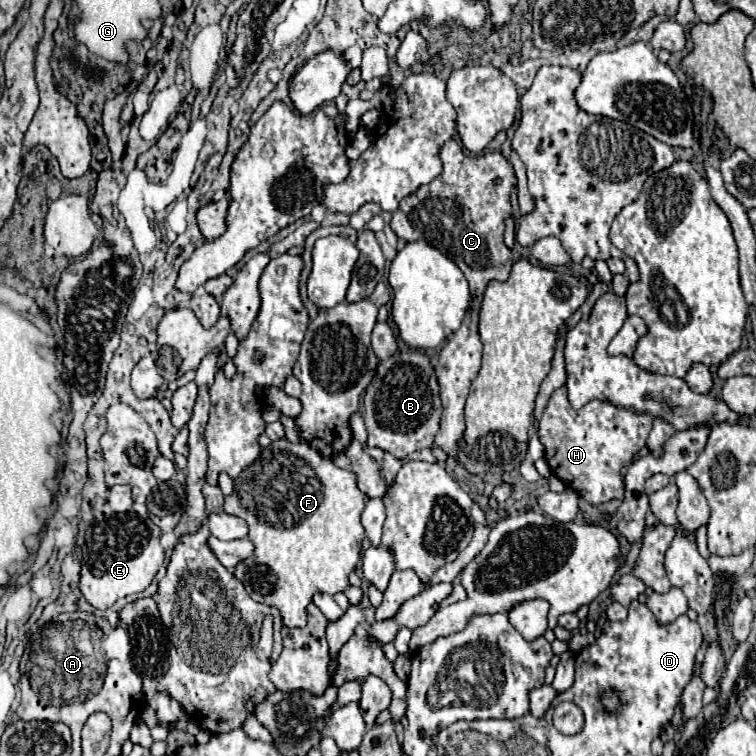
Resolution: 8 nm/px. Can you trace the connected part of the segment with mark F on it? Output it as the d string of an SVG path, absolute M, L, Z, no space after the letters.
M287 438L271 442L271 446L263 448L259 458L235 478L233 494L225 496L225 512L247 520L249 540L255 544L255 560L239 562L235 566L235 578L241 580L253 600L275 606L281 612L283 626L303 626L307 622L305 606L315 592L333 596L349 586L347 576L359 562L365 536L359 522L365 500L367 496L355 484L355 474L337 468L333 460L319 456L309 444L293 444Z

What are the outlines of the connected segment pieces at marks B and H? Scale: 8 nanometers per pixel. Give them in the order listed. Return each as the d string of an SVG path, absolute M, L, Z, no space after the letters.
M405 350L379 362L375 378L365 390L363 420L367 426L367 446L381 448L395 458L421 448L433 448L439 430L441 400L433 366L423 350Z
M563 386L549 398L537 434L545 444L545 458L551 466L551 472L587 502L605 504L609 500L623 500L621 470L637 456L641 448L645 448L651 424L651 416L619 410L599 400L573 410L567 400L567 388Z

